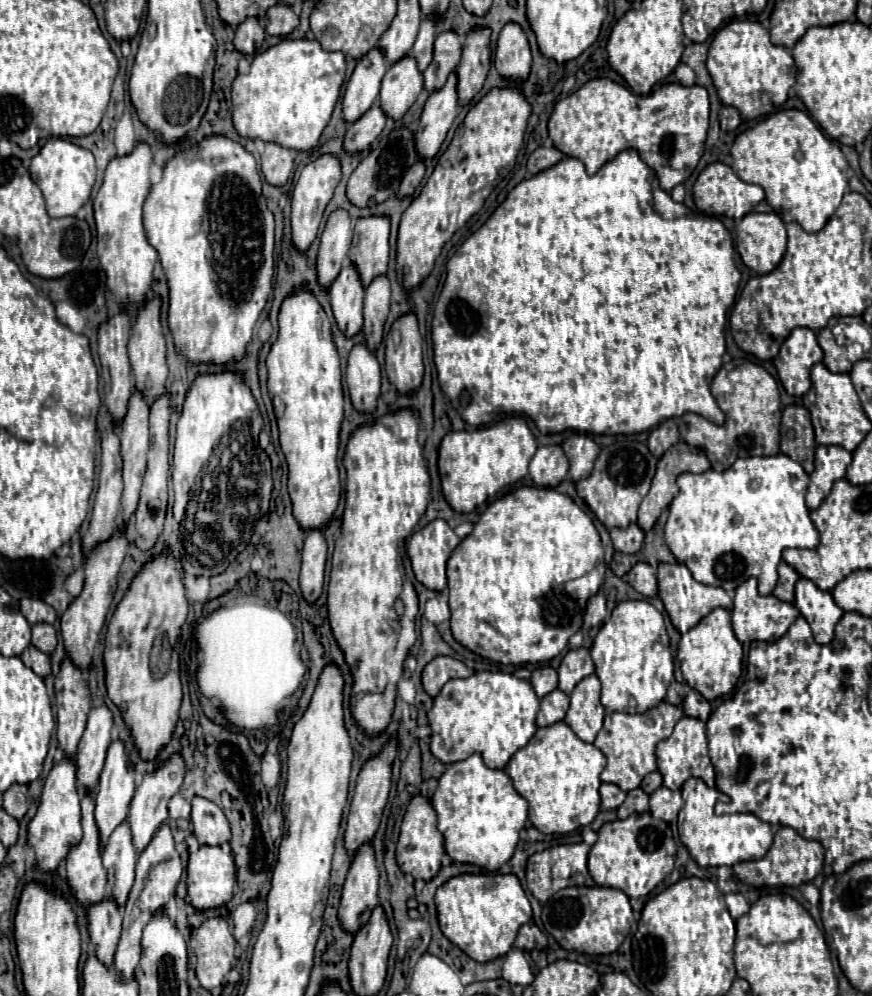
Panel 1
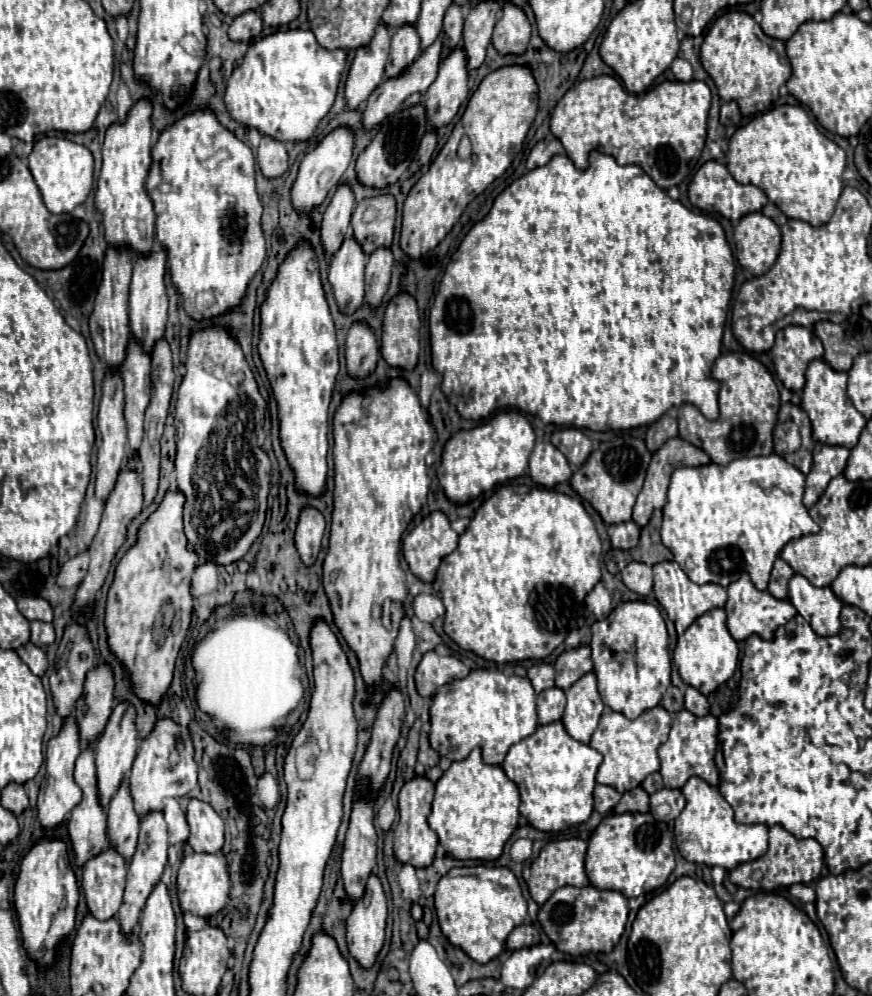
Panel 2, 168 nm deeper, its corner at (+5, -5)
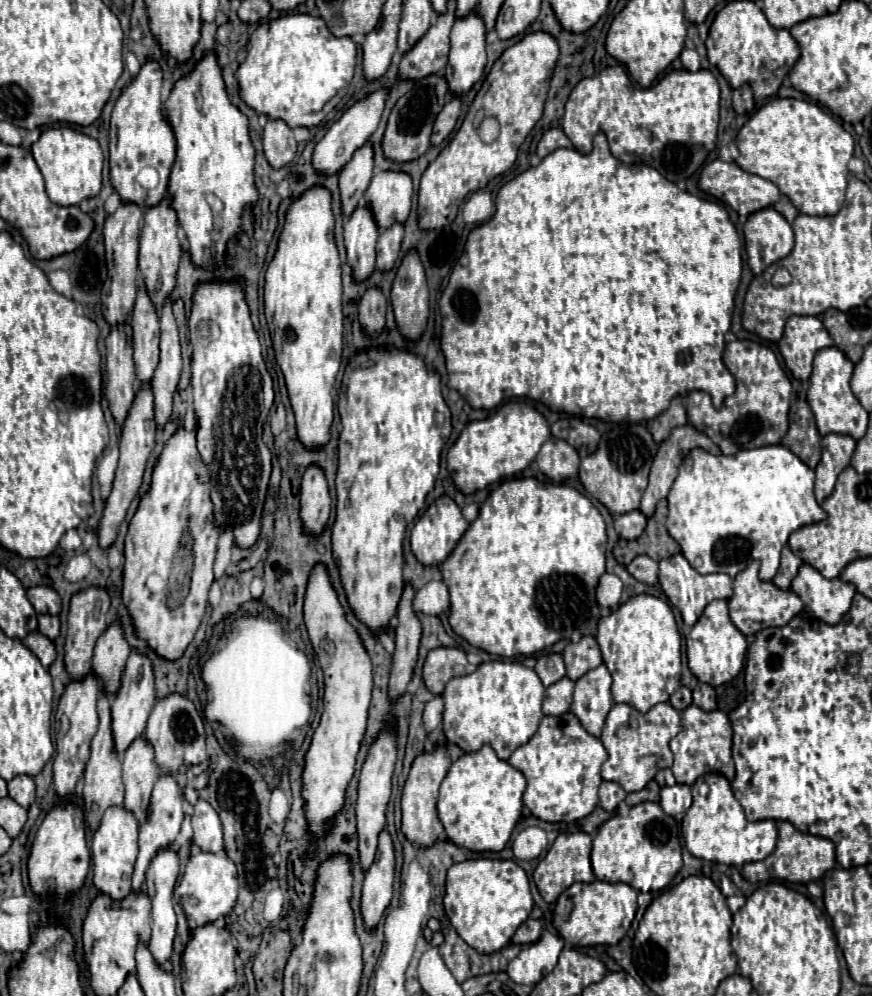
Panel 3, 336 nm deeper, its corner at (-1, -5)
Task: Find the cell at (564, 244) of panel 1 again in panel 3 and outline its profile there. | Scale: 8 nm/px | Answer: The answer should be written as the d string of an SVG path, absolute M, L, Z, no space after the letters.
M596 134L590 154L580 154L574 148L556 150L538 166L528 168L500 188L496 196L496 214L468 234L464 254L452 268L448 286L440 298L440 346L446 358L448 386L458 390L476 410L492 410L510 398L530 398L546 404L552 412L578 418L598 418L604 422L652 420L668 410L676 396L686 396L692 390L708 392L718 410L724 398L734 392L734 378L722 364L722 352L726 344L724 334L730 330L734 294L741 280L742 249L736 228L720 202L702 200L680 190L646 164L624 164L616 160L610 154L604 134Z

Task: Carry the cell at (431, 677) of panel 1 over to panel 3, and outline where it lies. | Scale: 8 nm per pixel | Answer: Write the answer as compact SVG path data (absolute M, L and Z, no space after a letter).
M434 648L424 662L424 684L432 694L442 694L450 678L470 674L474 666L468 664L466 654L458 648Z

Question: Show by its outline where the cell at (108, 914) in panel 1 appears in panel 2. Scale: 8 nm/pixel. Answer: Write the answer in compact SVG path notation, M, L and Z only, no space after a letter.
M108 842L108 846L84 864L82 888L86 894L88 910L98 920L108 920L118 914L124 894L128 862Z

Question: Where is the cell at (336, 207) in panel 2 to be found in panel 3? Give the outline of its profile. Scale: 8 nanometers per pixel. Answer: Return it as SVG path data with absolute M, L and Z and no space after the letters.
M366 142L360 150L356 150L354 158L340 172L338 188L340 188L344 216L350 216L362 204L364 192L372 180L372 170L374 170L372 146L370 146L370 142Z

